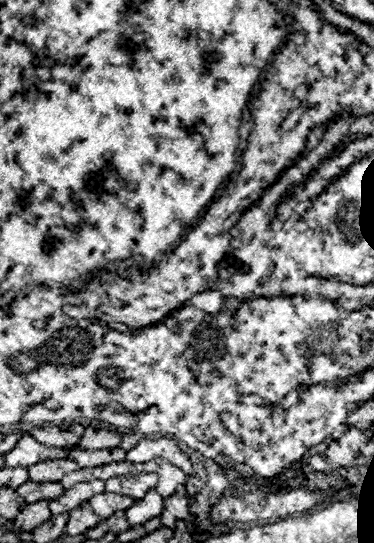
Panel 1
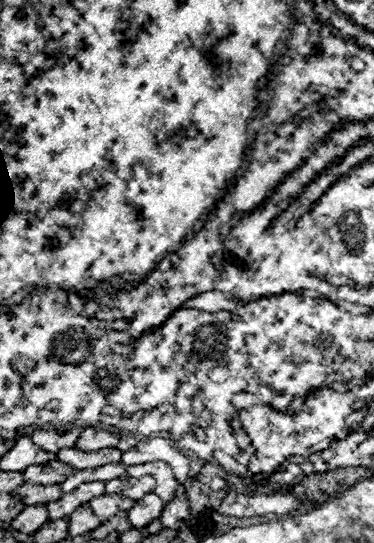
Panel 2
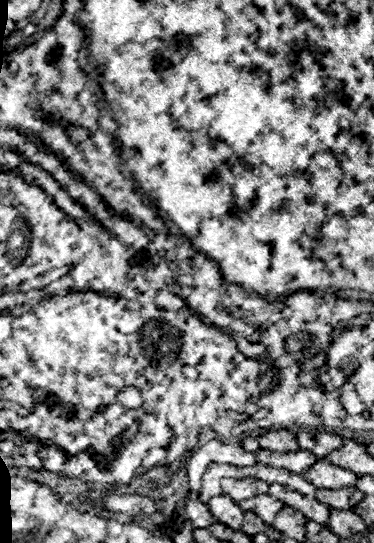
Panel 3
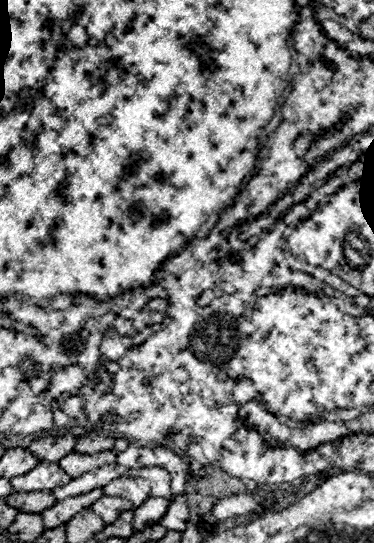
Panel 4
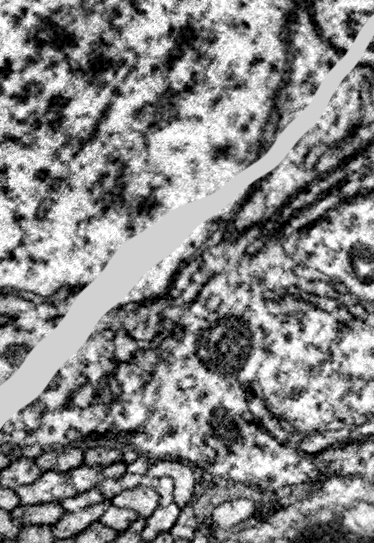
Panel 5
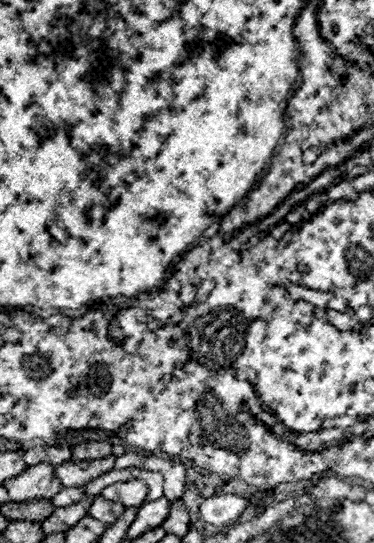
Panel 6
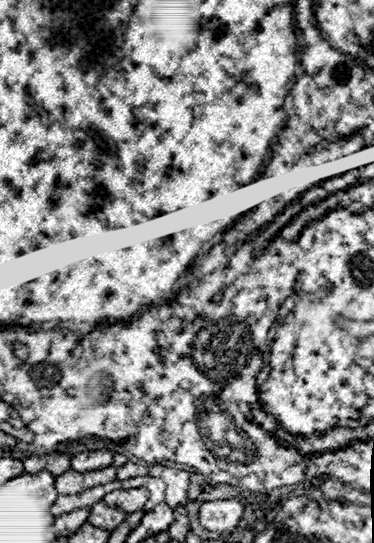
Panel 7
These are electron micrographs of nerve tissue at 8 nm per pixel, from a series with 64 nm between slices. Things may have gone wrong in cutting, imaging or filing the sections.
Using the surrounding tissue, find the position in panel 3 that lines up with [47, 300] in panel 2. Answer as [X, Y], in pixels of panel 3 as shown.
[326, 300]

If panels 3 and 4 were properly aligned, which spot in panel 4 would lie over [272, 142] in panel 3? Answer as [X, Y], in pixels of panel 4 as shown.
[101, 142]

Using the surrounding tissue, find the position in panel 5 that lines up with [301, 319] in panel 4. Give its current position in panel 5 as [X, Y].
[309, 326]

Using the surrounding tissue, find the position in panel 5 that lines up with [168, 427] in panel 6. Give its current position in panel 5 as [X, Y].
[177, 435]

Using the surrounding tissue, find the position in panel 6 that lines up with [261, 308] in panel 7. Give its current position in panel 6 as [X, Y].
[257, 299]

